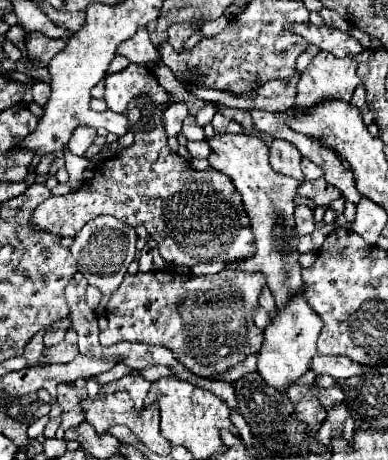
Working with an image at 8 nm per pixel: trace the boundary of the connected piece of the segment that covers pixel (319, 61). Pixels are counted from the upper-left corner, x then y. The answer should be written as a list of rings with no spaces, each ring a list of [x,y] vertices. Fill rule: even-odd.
[[[320,51],[300,77],[294,109],[306,109],[306,105],[314,105],[314,101],[322,101],[322,97],[350,101],[360,83],[356,67],[358,63],[348,57],[338,59],[326,51]]]

